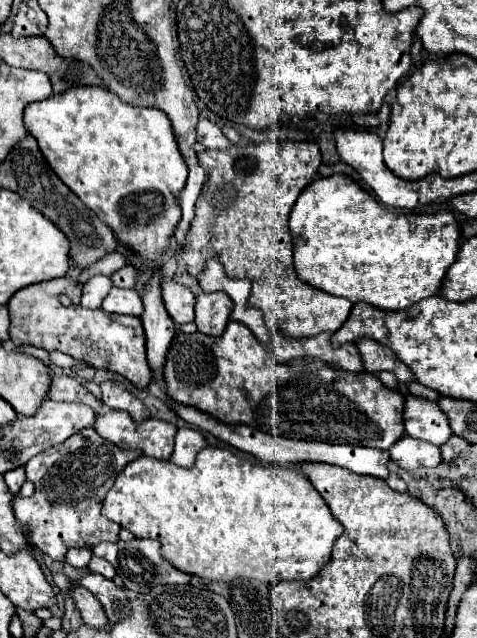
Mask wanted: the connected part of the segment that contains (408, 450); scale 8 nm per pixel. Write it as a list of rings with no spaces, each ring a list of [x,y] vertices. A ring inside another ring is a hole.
[[[408,435],[400,437],[400,441],[396,441],[396,445],[392,445],[388,453],[390,453],[390,459],[396,461],[406,471],[412,471],[418,467],[434,467],[442,461],[440,447],[428,441],[412,439]]]

